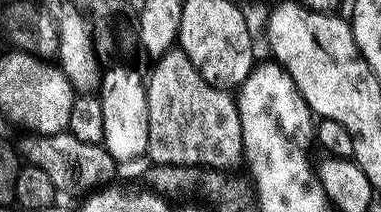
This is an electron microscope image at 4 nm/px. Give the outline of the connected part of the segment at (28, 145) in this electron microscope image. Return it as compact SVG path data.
M60 131L56 135L33 135L23 136L24 140L18 143L18 151L25 164L42 169L49 174L50 181L54 181L57 192L68 195L87 196L89 193L107 187L113 182L112 179L118 170L118 164L114 157L103 145L86 145L86 141L78 141L78 137Z

